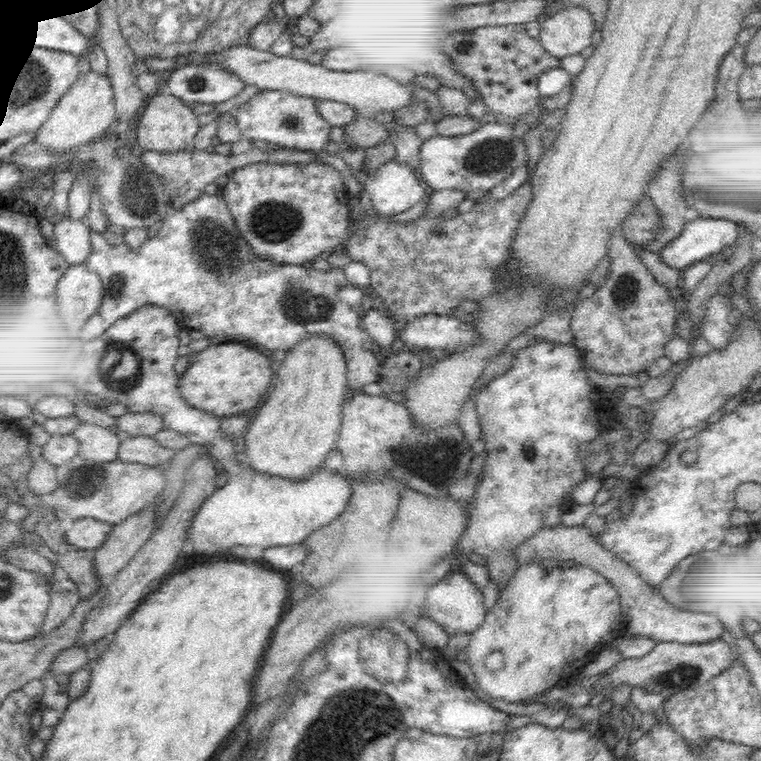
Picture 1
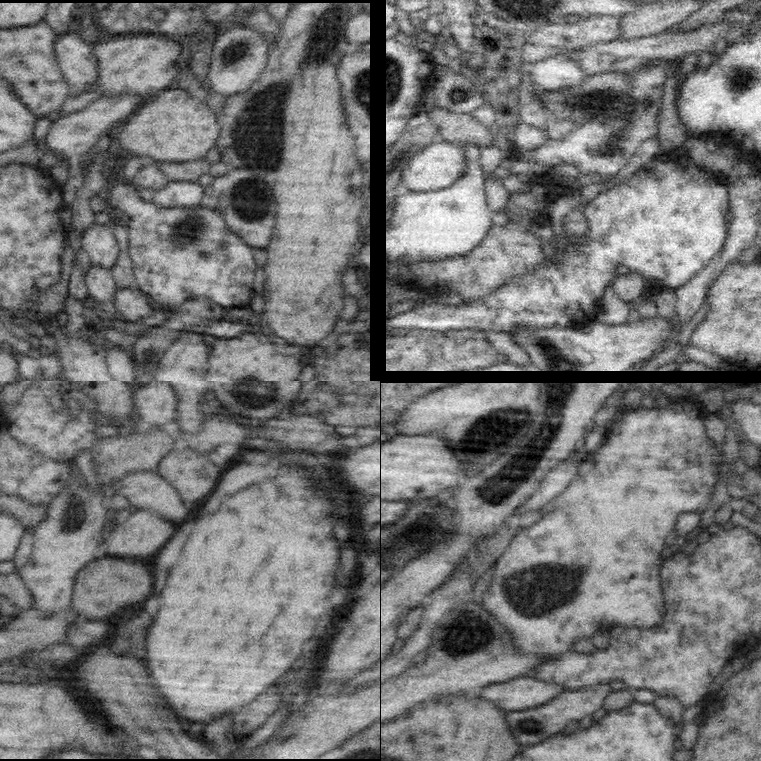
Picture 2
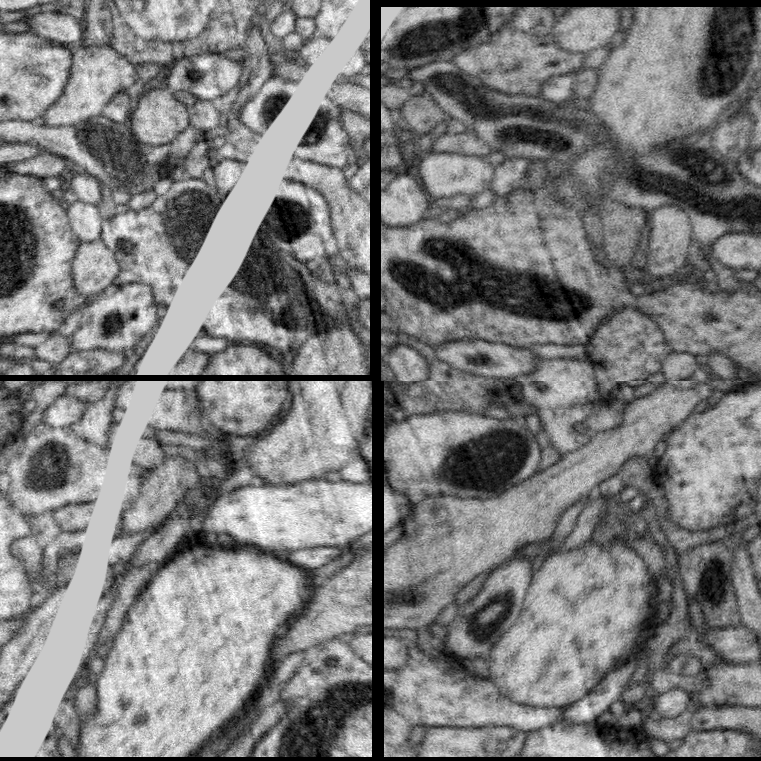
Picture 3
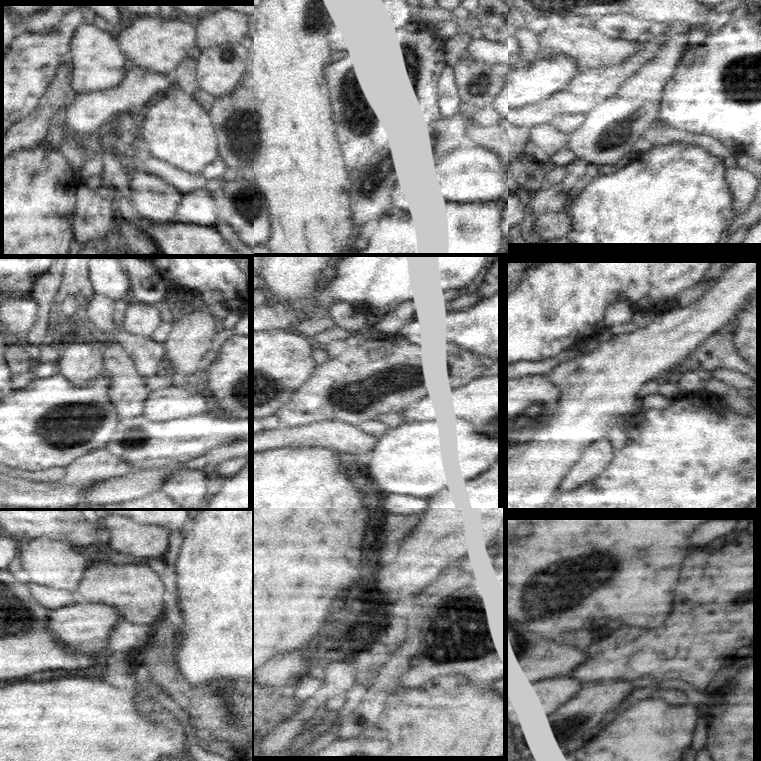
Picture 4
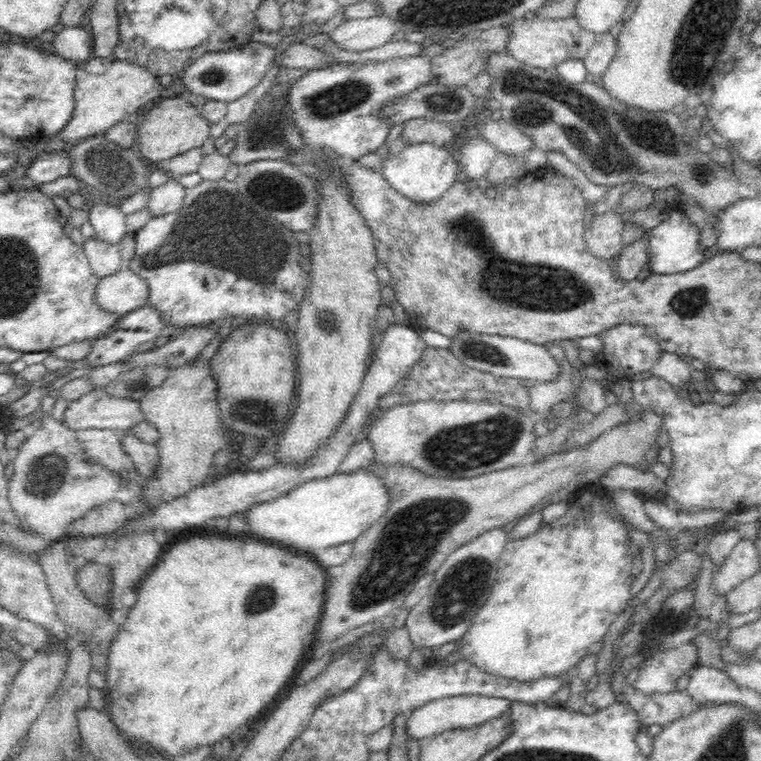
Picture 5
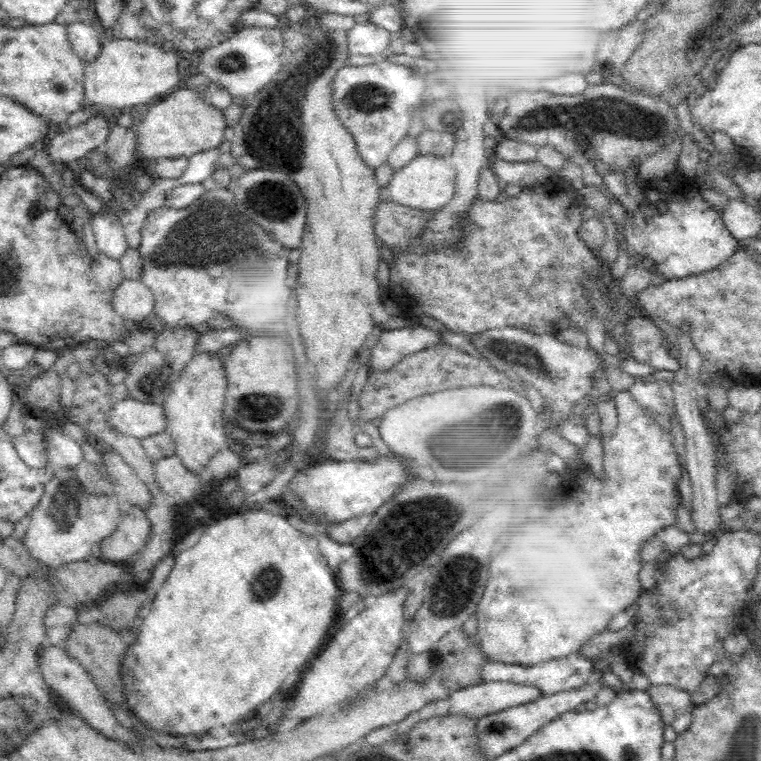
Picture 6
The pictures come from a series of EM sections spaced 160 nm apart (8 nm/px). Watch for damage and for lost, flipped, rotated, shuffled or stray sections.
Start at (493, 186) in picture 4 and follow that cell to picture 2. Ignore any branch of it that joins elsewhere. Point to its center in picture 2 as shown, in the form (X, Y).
(436, 167)

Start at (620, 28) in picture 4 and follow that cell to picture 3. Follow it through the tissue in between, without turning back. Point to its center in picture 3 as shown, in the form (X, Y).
(517, 64)

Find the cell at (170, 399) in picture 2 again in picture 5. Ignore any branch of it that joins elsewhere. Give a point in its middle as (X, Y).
(93, 410)

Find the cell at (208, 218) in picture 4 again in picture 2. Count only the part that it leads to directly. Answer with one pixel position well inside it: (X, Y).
(176, 194)

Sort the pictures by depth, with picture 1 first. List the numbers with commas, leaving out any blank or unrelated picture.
1, 3, 5, 6, 2, 4

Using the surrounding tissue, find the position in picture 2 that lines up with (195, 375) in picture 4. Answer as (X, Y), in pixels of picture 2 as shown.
(197, 368)

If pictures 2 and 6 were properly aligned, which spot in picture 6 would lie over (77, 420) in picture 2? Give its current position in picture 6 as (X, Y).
(72, 430)

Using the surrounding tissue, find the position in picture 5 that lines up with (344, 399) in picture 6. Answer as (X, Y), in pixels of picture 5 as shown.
(354, 400)

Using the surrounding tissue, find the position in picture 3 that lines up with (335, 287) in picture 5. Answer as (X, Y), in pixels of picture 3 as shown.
(333, 307)

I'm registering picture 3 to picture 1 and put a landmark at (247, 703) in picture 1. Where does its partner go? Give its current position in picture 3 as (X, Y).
(239, 694)

